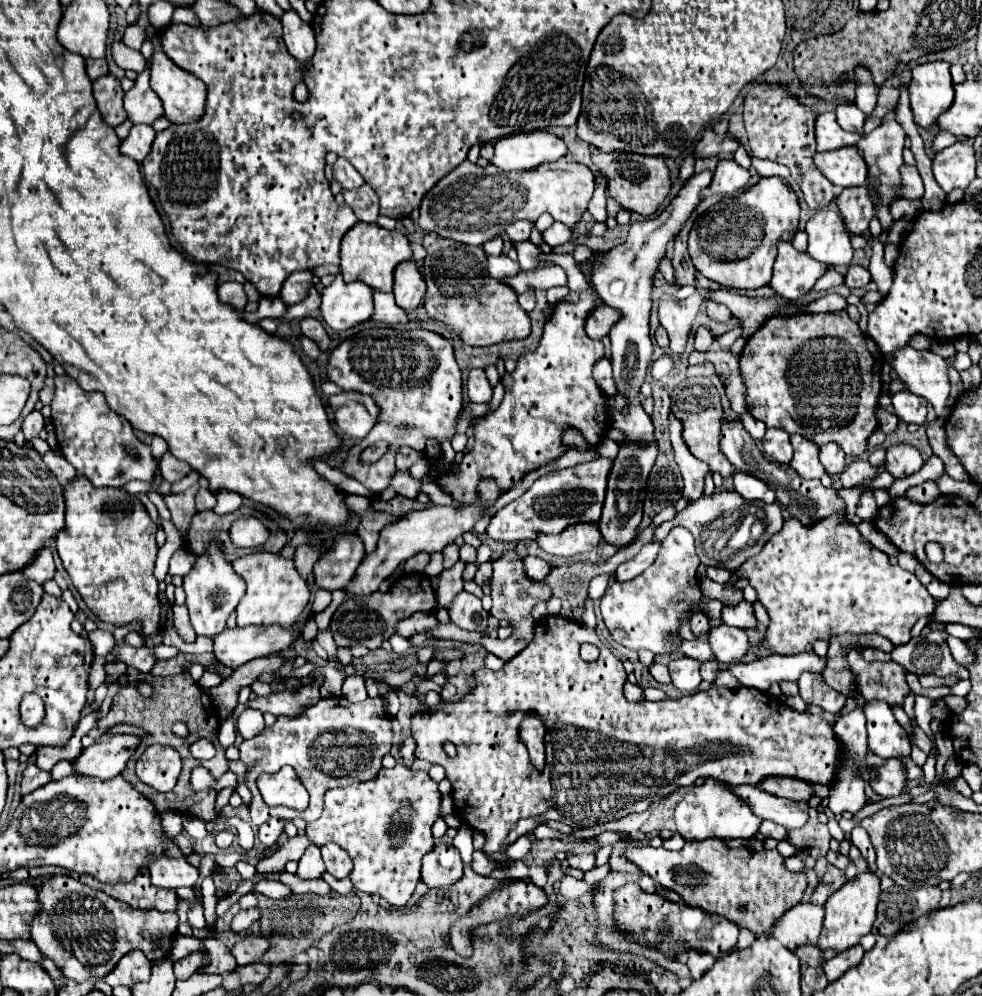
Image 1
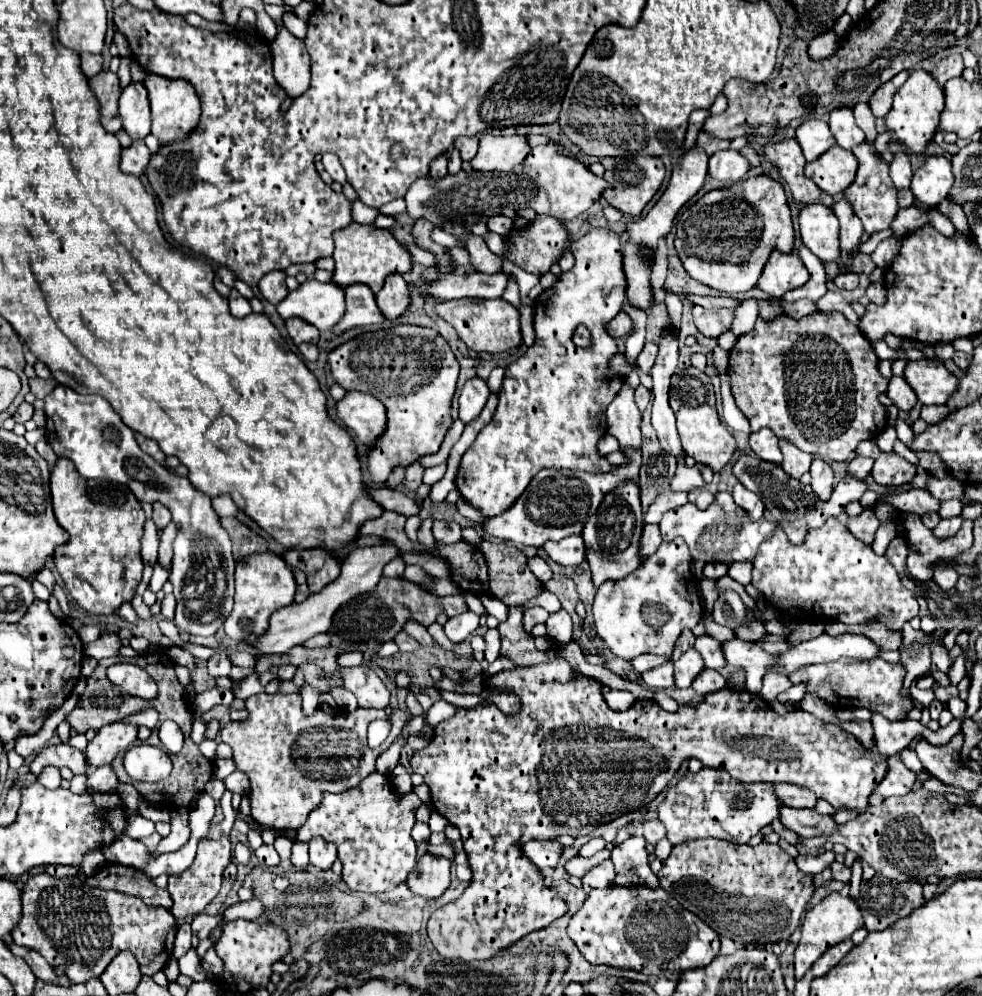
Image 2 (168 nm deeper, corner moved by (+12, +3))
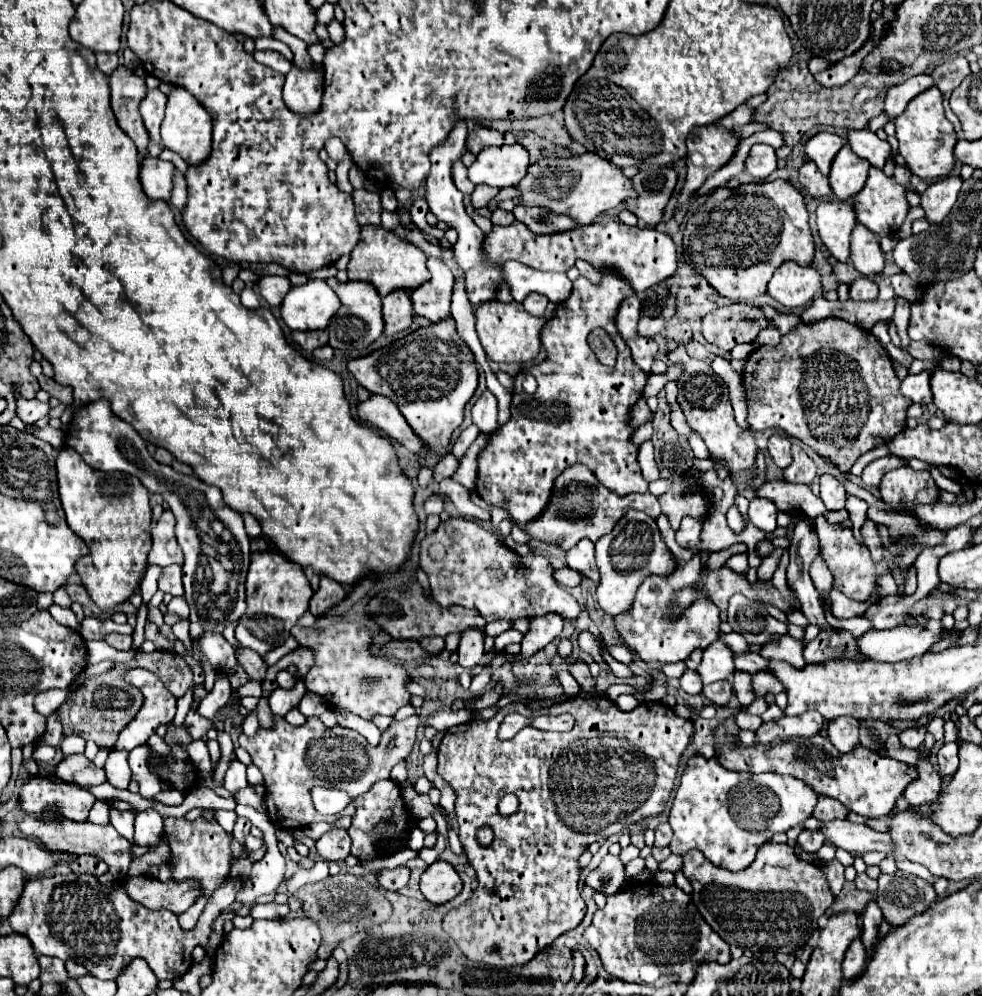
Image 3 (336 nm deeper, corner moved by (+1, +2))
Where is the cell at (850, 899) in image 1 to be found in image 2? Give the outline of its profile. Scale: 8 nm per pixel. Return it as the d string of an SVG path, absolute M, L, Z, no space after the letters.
M831 892L817 906L813 906L803 922L801 922L801 940L795 950L795 978L803 978L803 974L811 968L811 964L831 946L849 938L855 930L863 928L863 918L857 902L851 896L841 896L839 892Z

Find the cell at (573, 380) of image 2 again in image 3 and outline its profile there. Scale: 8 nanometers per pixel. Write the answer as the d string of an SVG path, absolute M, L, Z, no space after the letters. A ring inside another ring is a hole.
M600 271L602 283L592 285L588 279L578 277L574 281L574 289L570 299L560 303L556 307L554 317L546 323L542 329L542 345L548 347L548 357L540 365L530 367L530 375L538 381L536 393L528 395L522 389L522 381L526 373L518 373L514 377L514 393L512 393L512 419L500 427L498 431L492 433L486 449L478 457L478 481L476 481L476 491L478 495L494 507L504 507L508 503L508 513L514 523L530 523L532 519L540 517L540 511L548 505L548 497L552 495L552 483L556 477L574 463L582 463L592 469L596 479L612 493L616 495L630 495L630 493L644 493L648 491L648 481L644 481L638 465L638 445L632 445L632 433L634 429L628 427L628 411L636 399L642 397L642 389L646 385L646 371L636 367L630 349L626 343L620 339L616 325L614 325L614 315L618 311L618 305L622 303L624 297L632 293L630 285L626 279L616 275L614 271ZM596 327L604 329L614 345L618 347L618 363L614 369L602 365L594 351L588 347L588 335Z

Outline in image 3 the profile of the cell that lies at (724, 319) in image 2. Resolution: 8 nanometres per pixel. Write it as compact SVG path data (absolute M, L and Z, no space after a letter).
M754 305L718 307L702 319L702 335L722 351L732 351L738 343L754 343L758 333L770 325L770 319Z

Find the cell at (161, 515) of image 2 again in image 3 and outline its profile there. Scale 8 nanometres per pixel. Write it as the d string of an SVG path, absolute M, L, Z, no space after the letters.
M164 511L162 517L152 527L154 545L148 555L148 565L166 567L166 565L182 565L184 563L184 555L178 547L176 535L174 535L174 525L176 525L176 521L174 521L172 511Z

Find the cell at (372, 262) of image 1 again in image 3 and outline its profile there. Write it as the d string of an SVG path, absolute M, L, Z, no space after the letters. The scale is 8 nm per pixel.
M364 225L360 231L358 245L352 251L352 259L348 263L348 279L352 281L368 281L376 287L380 297L386 297L392 291L406 289L412 291L426 283L428 279L426 269L426 255L406 239L400 239L398 235L386 231L384 227L376 225Z

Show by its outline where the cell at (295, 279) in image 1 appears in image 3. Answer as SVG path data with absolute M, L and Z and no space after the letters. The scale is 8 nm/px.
M264 275L258 281L260 287L260 295L268 301L268 305L278 307L284 299L284 295L290 291L290 279L288 277L280 277L280 275Z

